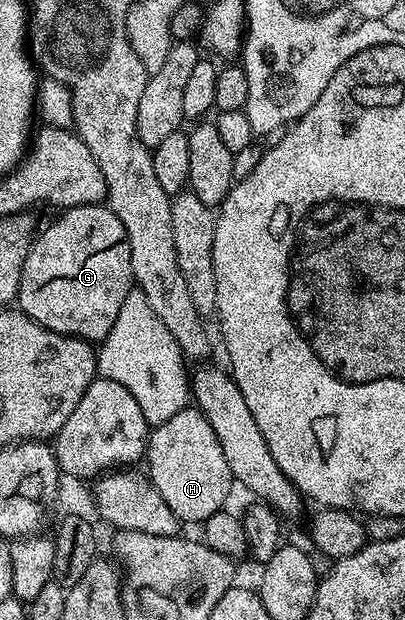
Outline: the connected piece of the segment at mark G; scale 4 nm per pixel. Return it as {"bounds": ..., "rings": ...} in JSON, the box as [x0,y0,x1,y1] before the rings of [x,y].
{"bounds":[18,204,134,342],"rings":[[[104,204],[69,208],[57,216],[60,217],[44,233],[41,231],[33,239],[20,279],[18,307],[31,320],[58,334],[76,336],[89,342],[102,342],[118,319],[118,310],[122,310],[126,294],[134,288],[128,235],[112,209]]]}

